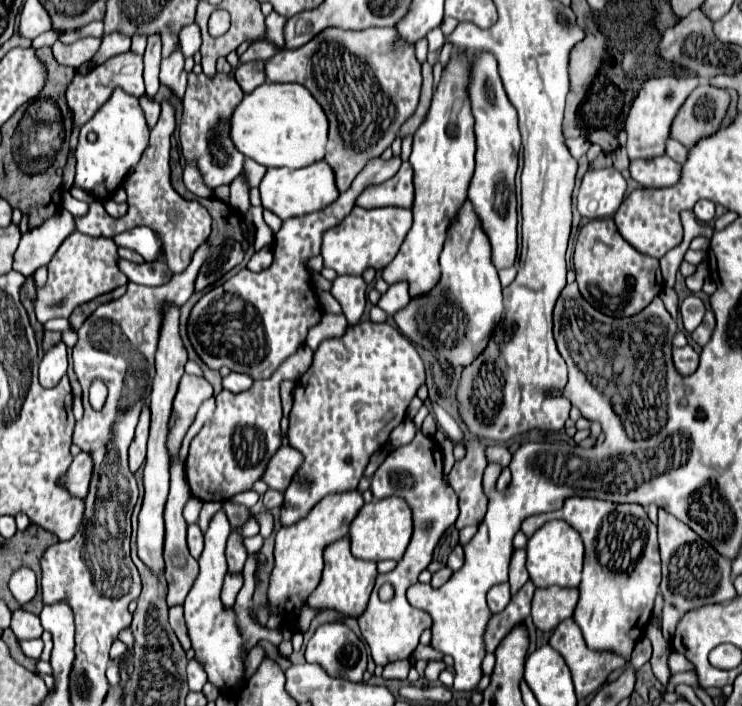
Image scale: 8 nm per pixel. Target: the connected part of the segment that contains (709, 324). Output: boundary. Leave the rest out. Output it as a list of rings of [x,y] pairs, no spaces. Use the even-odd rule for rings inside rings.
[[[706,310],[703,321],[699,326],[697,326],[697,330],[691,334],[691,338],[699,344],[699,346],[705,346],[707,342],[709,342],[709,338],[711,338],[711,334],[713,334],[713,328],[715,328],[716,320],[714,313],[711,310]]]

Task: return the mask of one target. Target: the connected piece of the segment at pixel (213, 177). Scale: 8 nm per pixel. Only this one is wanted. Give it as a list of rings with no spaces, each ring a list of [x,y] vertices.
[[[189,74],[187,92],[183,98],[183,118],[181,118],[181,150],[187,160],[195,160],[209,188],[233,182],[243,170],[243,154],[235,150],[229,138],[229,120],[235,104],[243,98],[243,90],[235,84],[233,76],[219,74],[215,80],[207,80],[203,74]]]

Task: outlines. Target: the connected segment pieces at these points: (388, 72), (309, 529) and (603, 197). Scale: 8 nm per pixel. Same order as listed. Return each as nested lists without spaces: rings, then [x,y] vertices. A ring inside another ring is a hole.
[[[327,28],[303,48],[283,48],[265,62],[269,82],[297,82],[305,86],[321,104],[329,118],[329,142],[325,148],[325,162],[333,168],[337,190],[345,192],[363,166],[383,154],[395,140],[401,124],[415,112],[421,90],[421,64],[415,58],[415,46],[401,42],[393,28],[365,28],[359,32],[343,32]]]
[[[359,490],[331,494],[331,496],[325,496],[307,514],[307,518],[291,526],[283,526],[277,532],[275,568],[271,572],[271,582],[269,582],[269,602],[271,602],[271,614],[279,614],[283,620],[287,616],[287,624],[293,630],[305,632],[309,628],[309,622],[317,614],[313,608],[307,610],[307,606],[303,604],[303,596],[309,596],[319,584],[319,576],[323,572],[323,550],[329,544],[347,536],[349,524],[357,516],[361,506],[363,506],[363,496]]]
[[[601,168],[589,170],[577,192],[577,210],[583,218],[605,218],[613,216],[625,196],[625,178],[619,170]]]

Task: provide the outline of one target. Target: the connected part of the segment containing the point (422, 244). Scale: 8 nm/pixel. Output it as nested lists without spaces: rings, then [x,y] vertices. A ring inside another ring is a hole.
[[[455,52],[433,94],[429,116],[413,136],[413,152],[409,158],[415,170],[415,200],[411,208],[413,226],[395,260],[381,270],[381,278],[387,284],[407,282],[411,298],[425,296],[439,282],[439,254],[451,222],[467,200],[467,188],[475,172],[475,134],[471,106],[467,104],[467,88],[463,88],[463,84],[467,84],[465,76],[463,60],[459,60],[459,52]]]

